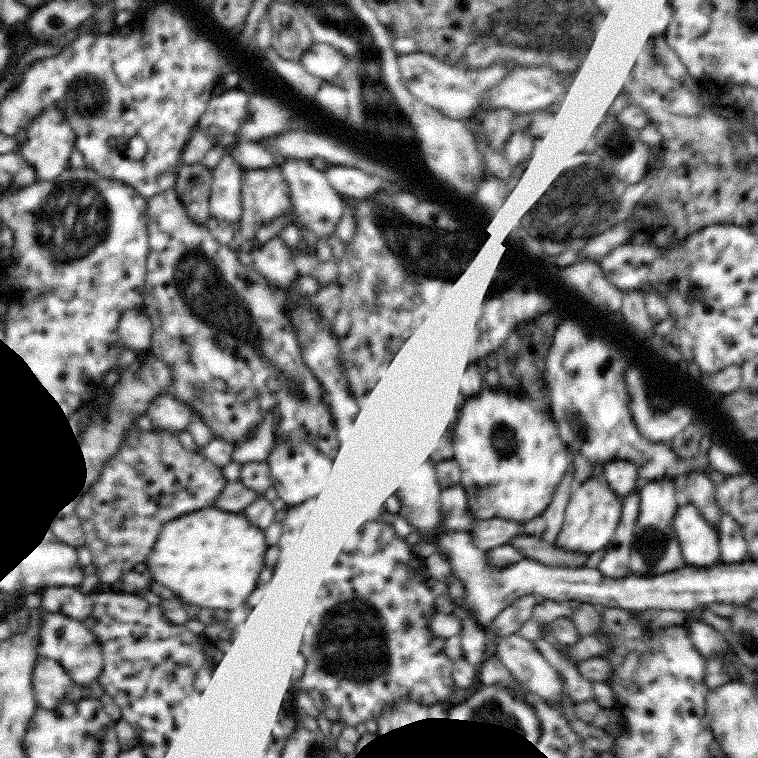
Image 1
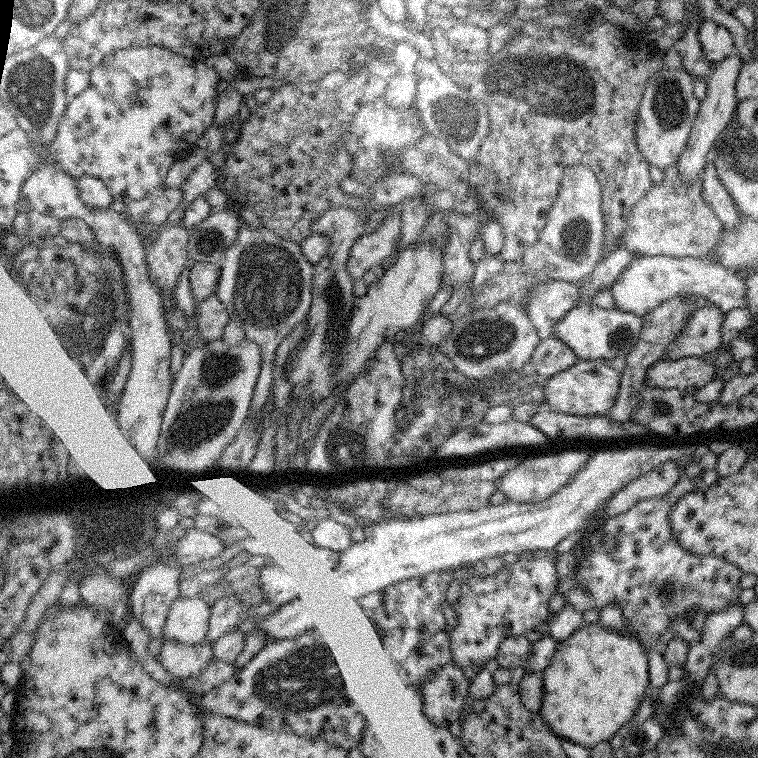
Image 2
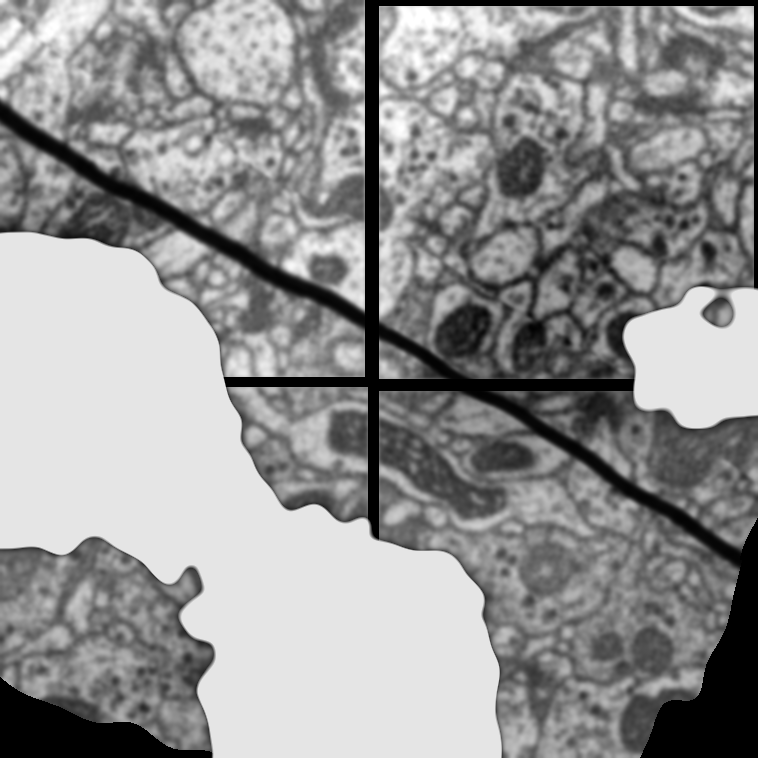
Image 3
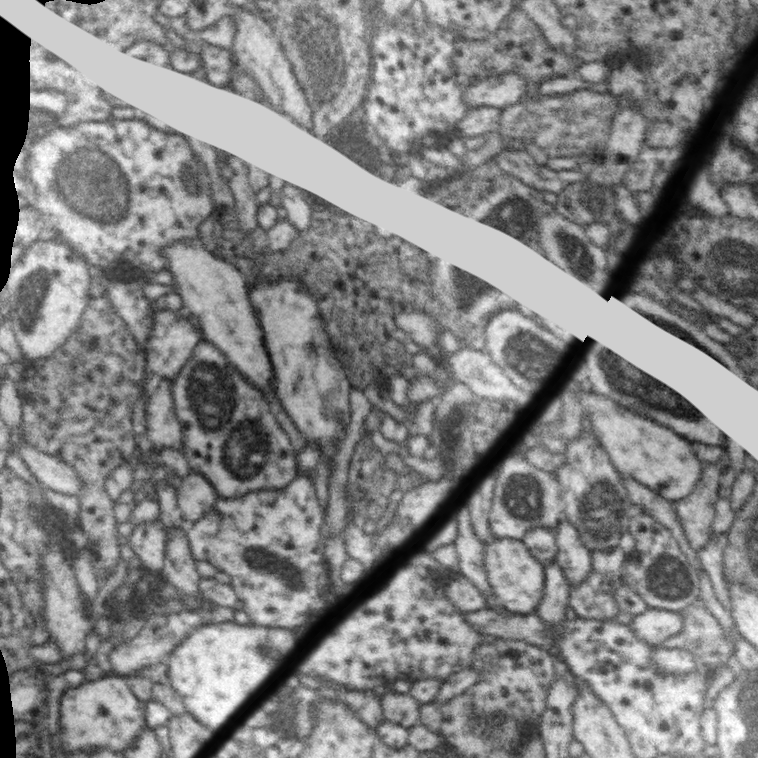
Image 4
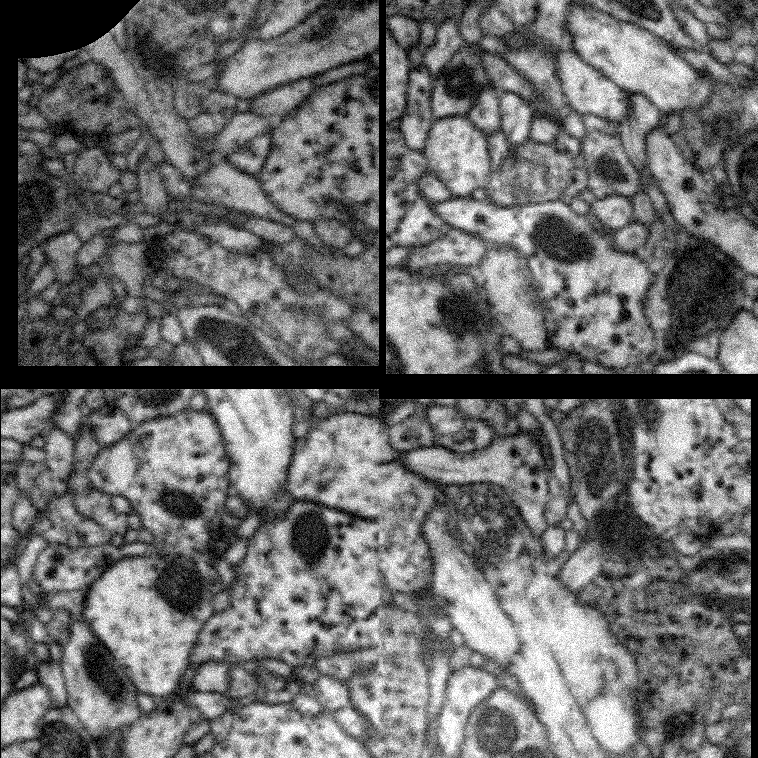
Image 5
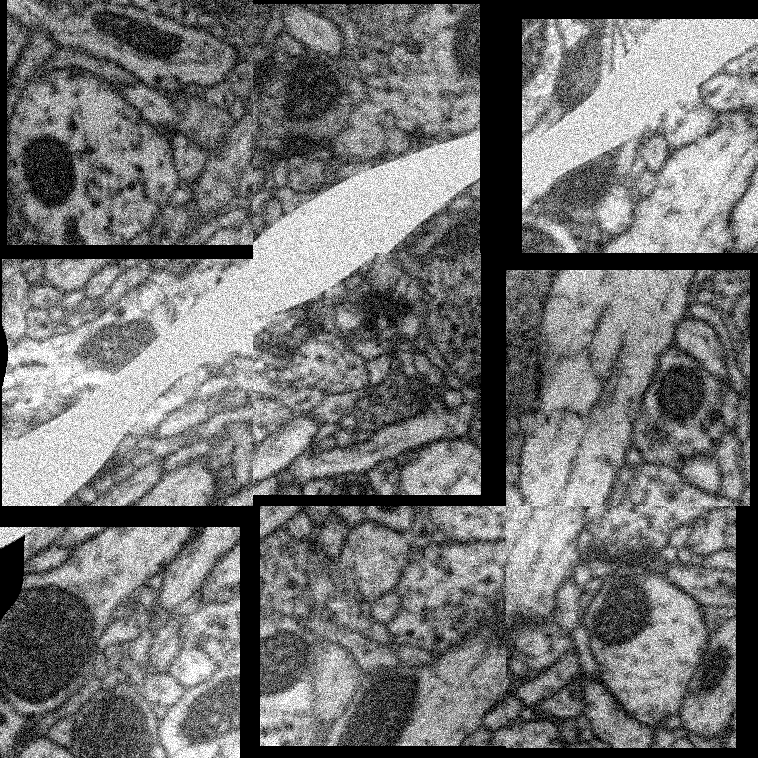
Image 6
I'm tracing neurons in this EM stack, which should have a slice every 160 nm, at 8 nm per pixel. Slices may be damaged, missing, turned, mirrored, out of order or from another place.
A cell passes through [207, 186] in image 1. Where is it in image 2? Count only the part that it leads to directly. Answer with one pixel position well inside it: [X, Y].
[181, 660]

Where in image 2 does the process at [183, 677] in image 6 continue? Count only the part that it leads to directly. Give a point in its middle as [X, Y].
[647, 280]

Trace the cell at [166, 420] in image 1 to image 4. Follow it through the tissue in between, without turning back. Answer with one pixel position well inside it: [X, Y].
[194, 495]

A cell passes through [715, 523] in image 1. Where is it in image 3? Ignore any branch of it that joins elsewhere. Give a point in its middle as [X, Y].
[524, 342]

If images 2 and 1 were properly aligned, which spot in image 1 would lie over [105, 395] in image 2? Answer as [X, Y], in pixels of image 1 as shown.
[434, 39]

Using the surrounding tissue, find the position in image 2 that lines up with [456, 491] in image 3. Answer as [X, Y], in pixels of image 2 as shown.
[330, 250]

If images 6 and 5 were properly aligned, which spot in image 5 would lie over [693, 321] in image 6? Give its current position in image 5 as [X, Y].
[482, 670]

